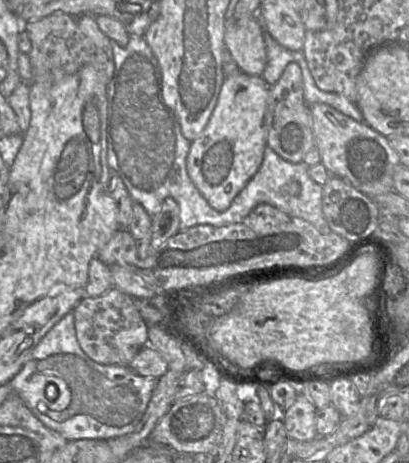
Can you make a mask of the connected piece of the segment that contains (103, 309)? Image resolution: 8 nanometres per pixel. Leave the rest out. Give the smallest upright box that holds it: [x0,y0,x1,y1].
[72,287,148,365]

